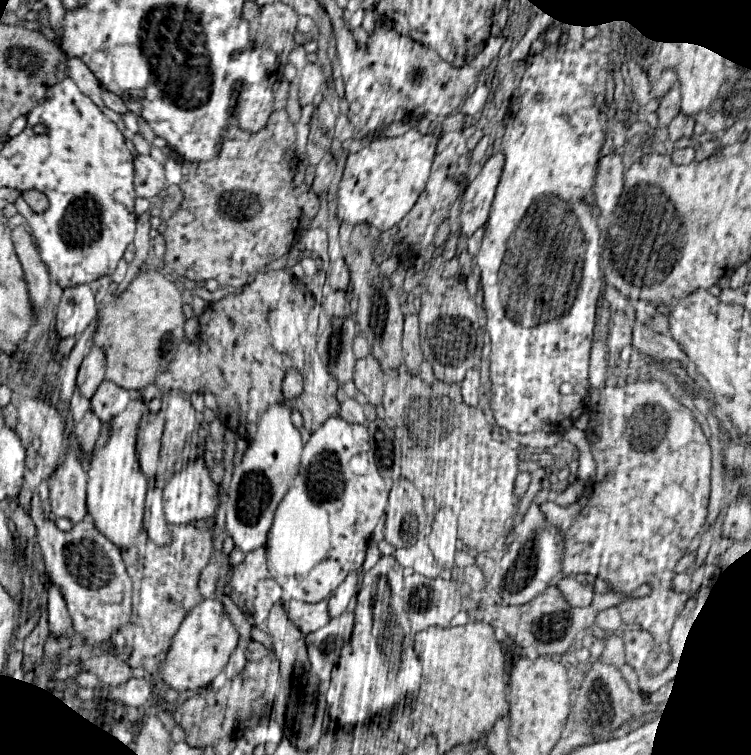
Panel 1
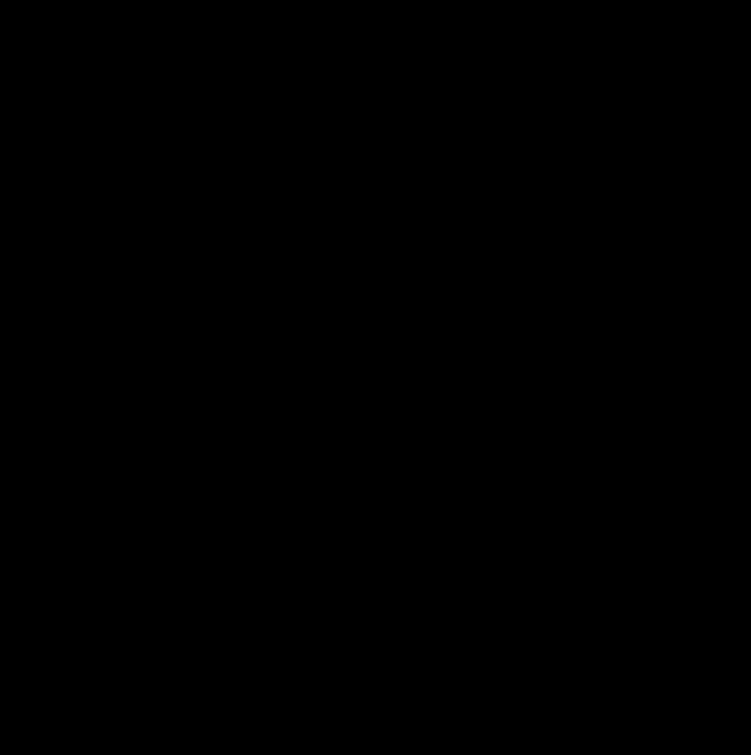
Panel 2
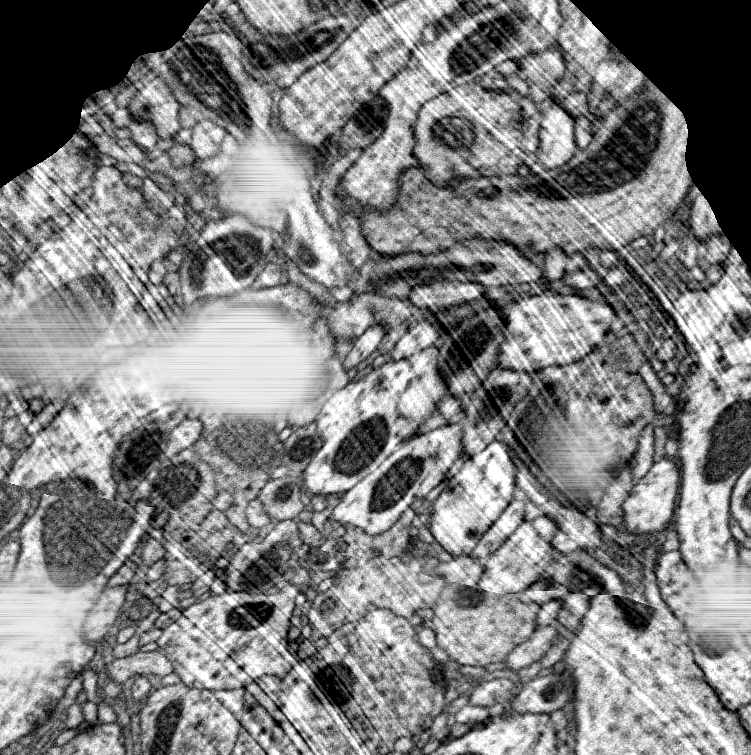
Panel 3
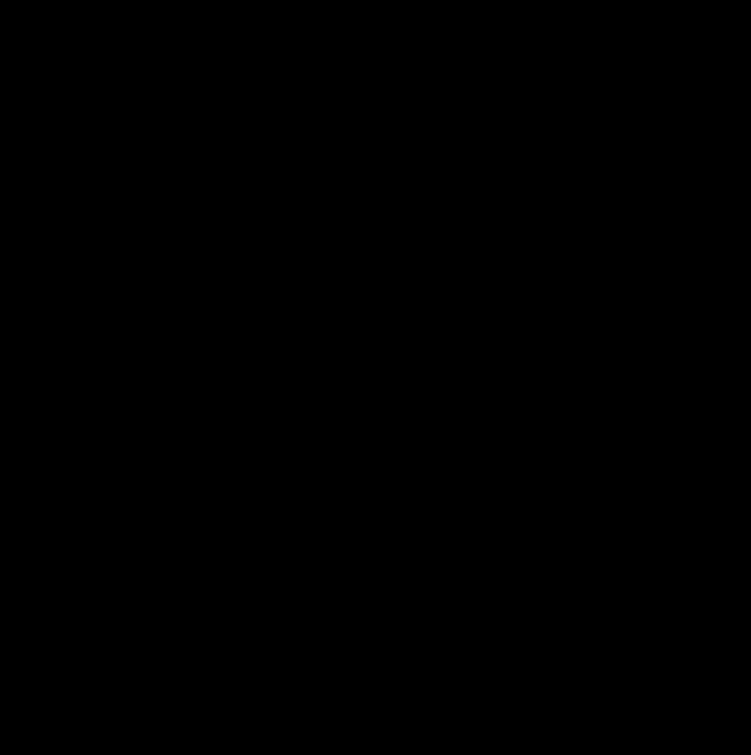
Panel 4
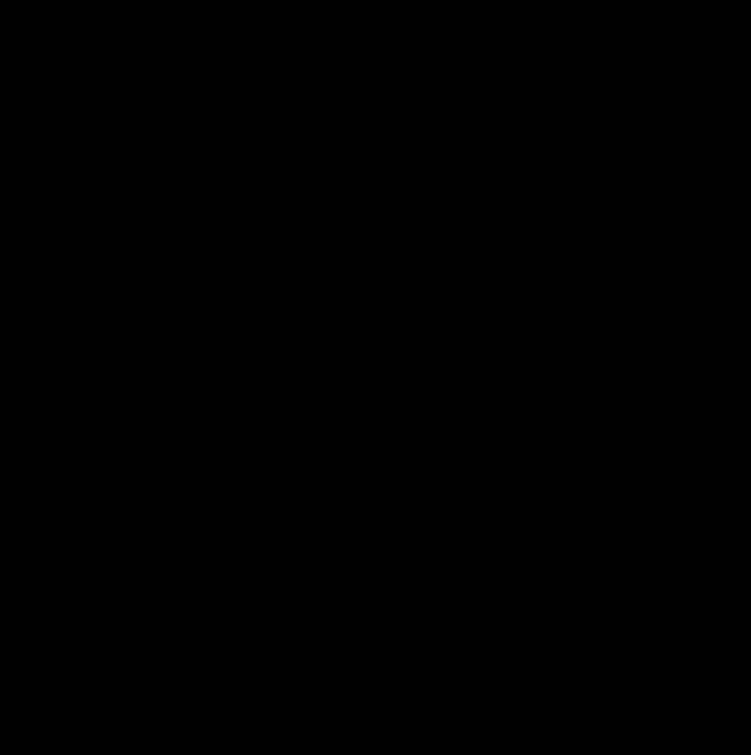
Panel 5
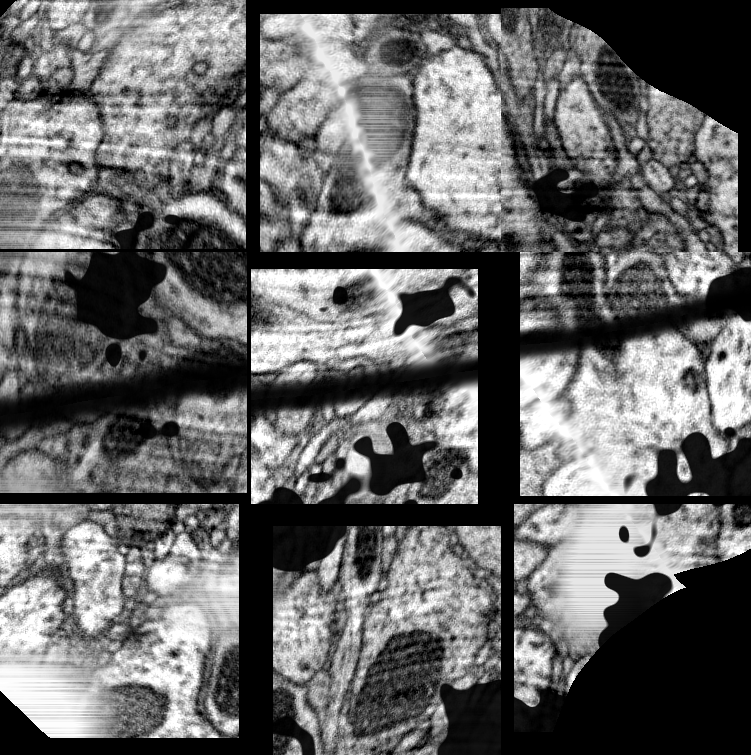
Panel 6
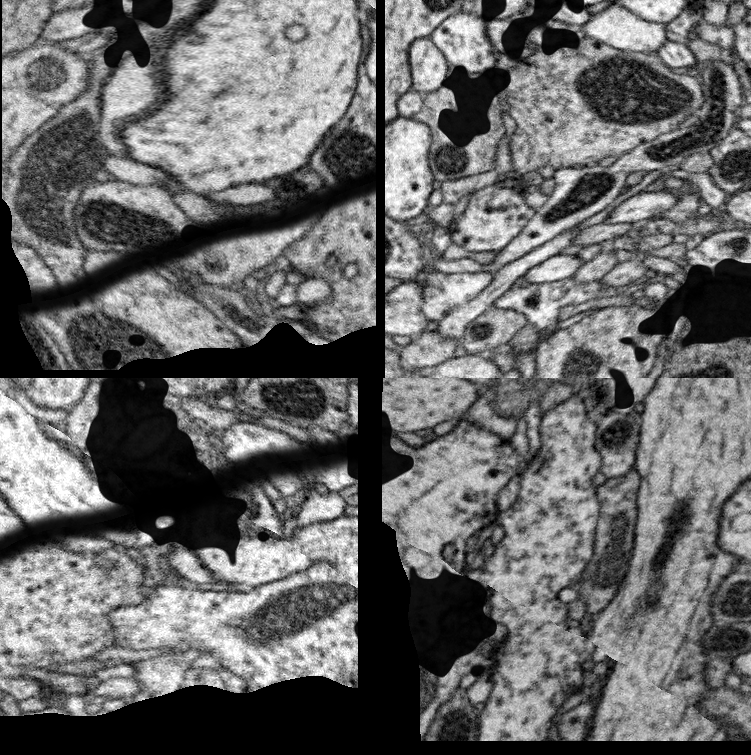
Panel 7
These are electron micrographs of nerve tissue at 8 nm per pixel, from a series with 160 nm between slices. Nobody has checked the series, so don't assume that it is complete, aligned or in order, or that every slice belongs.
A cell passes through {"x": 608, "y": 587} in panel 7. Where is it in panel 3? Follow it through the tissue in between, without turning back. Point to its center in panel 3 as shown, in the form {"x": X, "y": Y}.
{"x": 573, "y": 432}

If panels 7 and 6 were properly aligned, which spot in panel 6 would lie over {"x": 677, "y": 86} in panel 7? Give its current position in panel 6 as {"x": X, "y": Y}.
{"x": 374, "y": 733}

